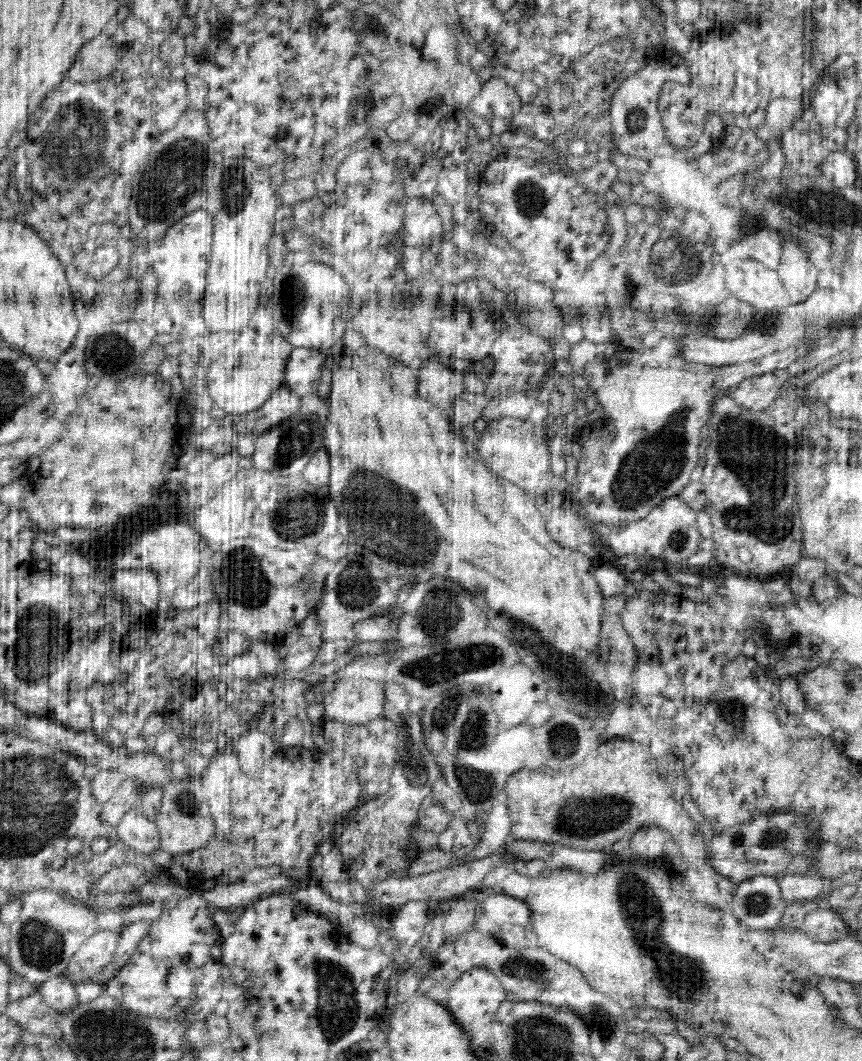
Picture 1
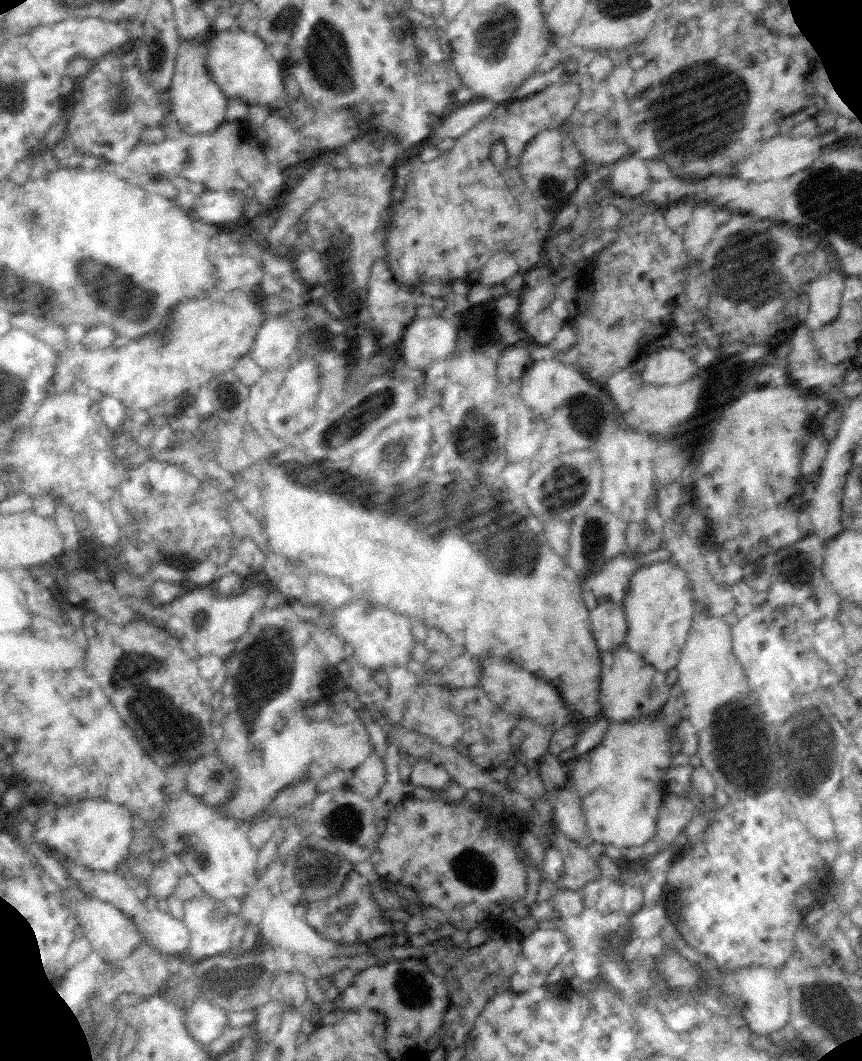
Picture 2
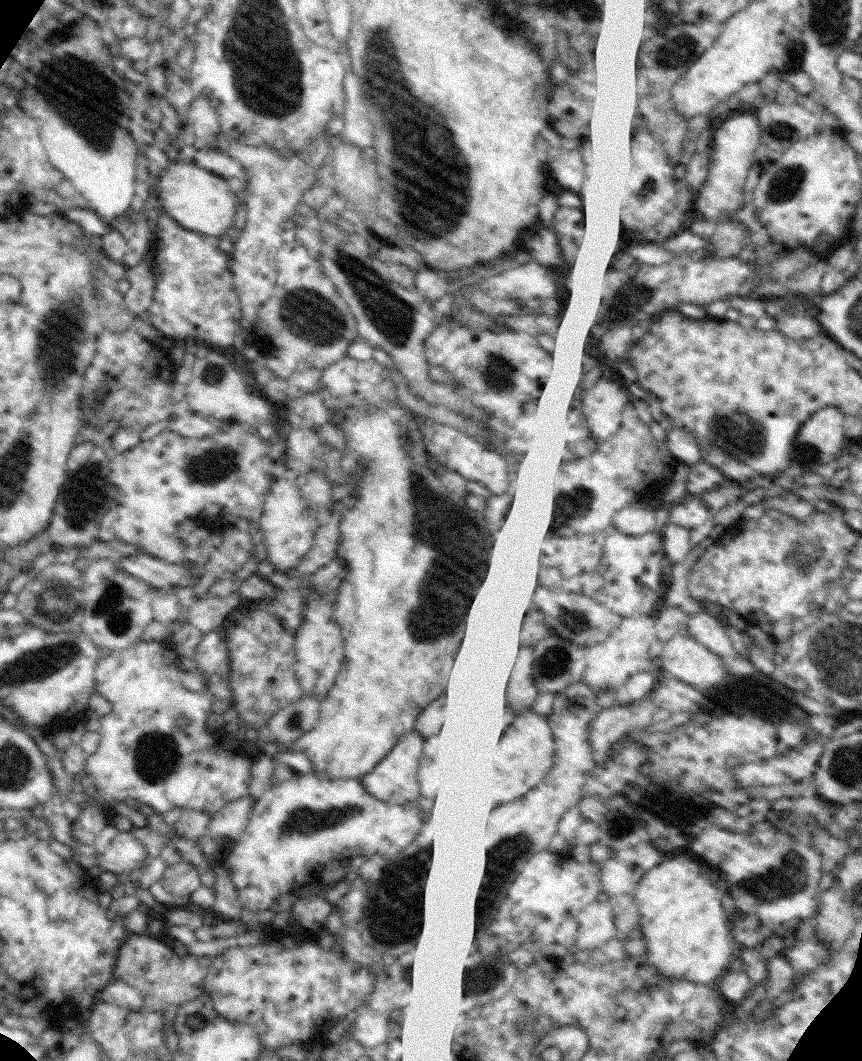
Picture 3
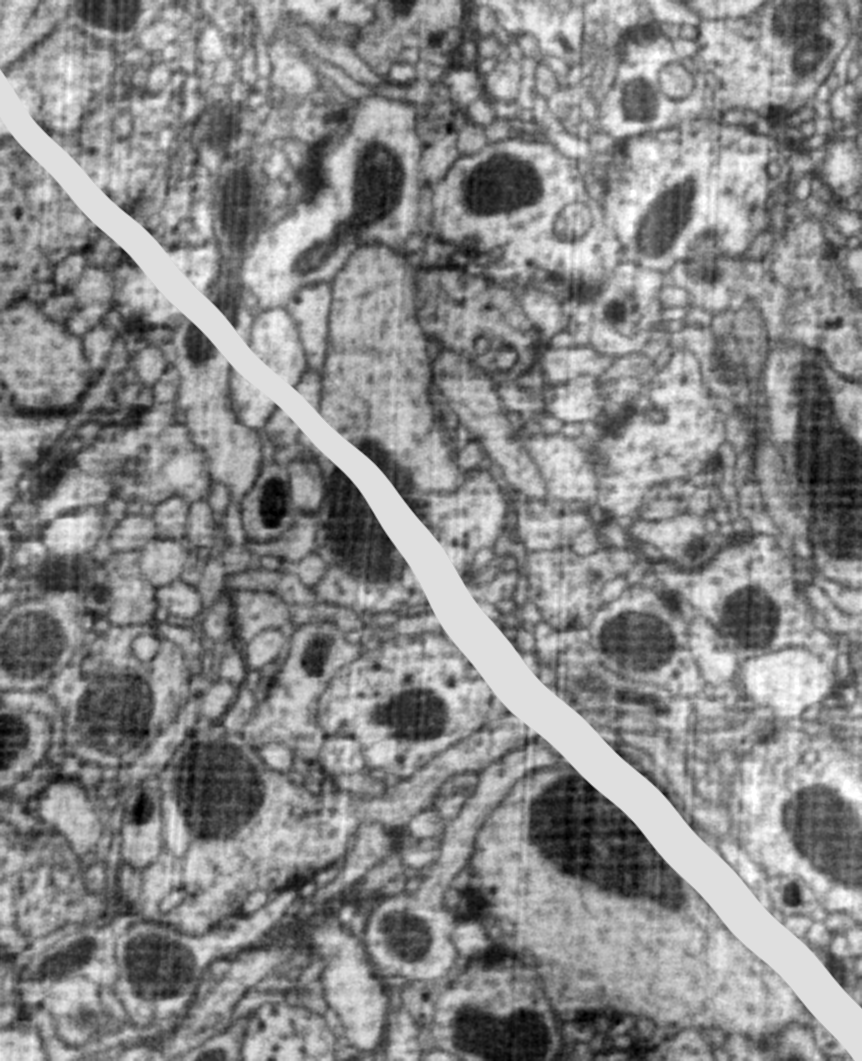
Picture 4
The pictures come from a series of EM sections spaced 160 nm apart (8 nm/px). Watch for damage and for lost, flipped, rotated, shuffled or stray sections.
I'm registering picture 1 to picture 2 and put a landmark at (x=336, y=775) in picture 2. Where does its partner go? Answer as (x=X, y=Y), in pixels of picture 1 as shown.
(x=616, y=344)

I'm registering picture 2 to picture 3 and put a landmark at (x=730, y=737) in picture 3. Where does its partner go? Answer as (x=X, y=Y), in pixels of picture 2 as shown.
(x=745, y=418)

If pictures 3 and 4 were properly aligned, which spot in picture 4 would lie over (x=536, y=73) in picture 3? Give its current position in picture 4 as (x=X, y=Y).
(x=555, y=994)

